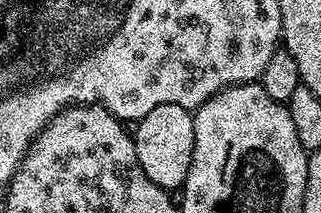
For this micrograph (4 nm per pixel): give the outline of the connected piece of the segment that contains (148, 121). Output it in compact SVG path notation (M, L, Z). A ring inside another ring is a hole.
M156 105L151 112L137 120L133 137L136 145L137 160L144 169L145 176L167 191L177 190L186 182L191 167L192 149L195 145L195 125L193 112L184 106Z

